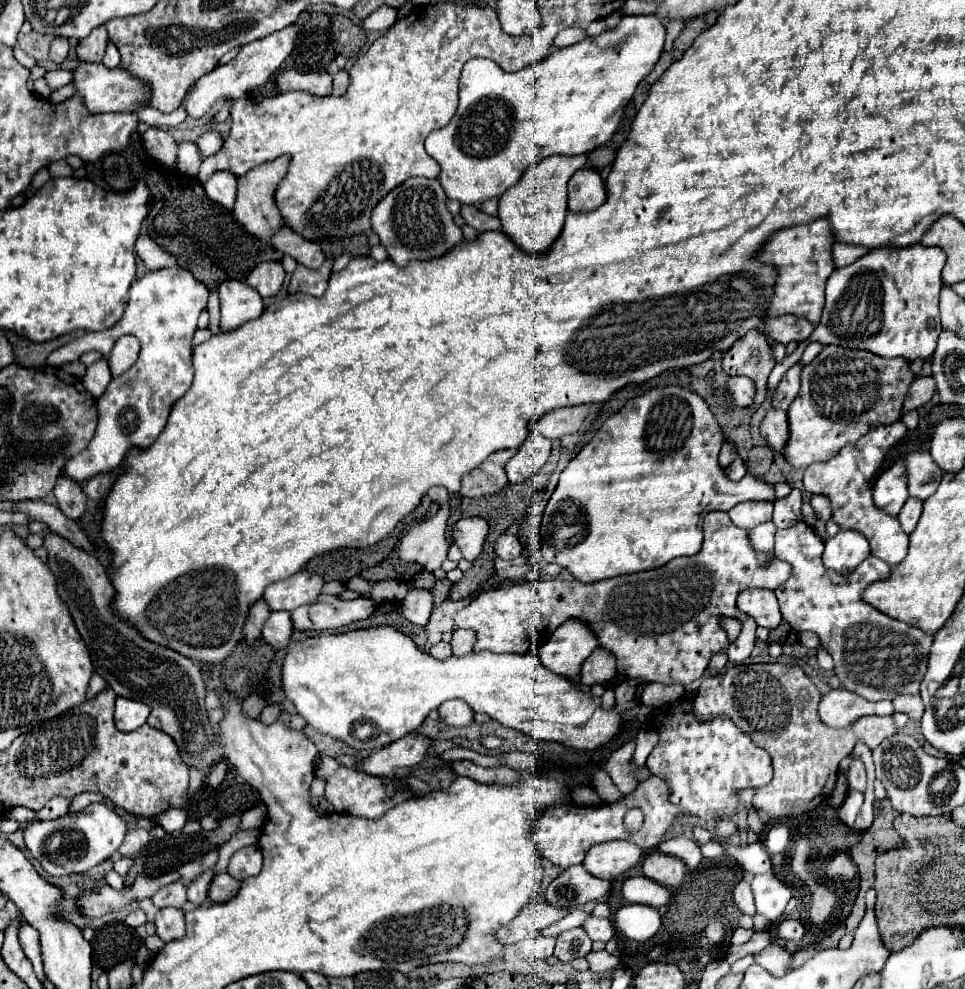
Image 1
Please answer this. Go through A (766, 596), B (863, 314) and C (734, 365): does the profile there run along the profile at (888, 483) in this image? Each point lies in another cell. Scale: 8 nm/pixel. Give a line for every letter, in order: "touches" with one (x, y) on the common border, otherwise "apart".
A: apart
B: apart
C: apart

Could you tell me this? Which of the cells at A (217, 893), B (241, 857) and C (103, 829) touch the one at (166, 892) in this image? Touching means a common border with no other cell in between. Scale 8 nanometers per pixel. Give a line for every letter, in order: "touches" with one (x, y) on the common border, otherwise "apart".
A: apart
B: apart
C: apart

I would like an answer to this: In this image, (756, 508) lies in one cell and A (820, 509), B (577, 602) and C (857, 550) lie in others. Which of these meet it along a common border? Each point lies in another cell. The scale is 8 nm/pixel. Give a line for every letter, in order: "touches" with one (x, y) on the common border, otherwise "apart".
A: apart
B: touches (734, 523)
C: apart

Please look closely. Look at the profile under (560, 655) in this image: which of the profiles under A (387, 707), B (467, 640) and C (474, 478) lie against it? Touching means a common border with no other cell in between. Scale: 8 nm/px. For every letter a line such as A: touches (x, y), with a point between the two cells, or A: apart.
A: touches (554, 672)
B: apart
C: apart

